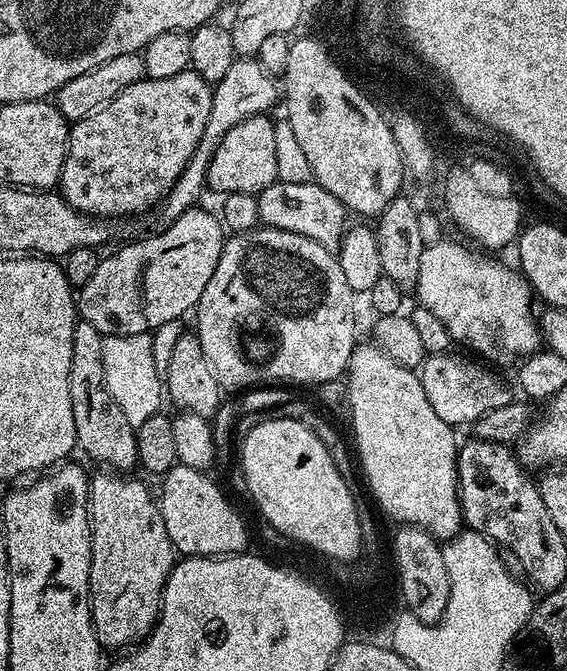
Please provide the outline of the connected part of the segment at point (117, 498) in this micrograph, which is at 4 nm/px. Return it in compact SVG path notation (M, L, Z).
M96 470L90 476L88 485L88 521L90 522L90 550L92 557L90 558L90 582L88 583L88 602L92 610L92 625L96 631L96 637L100 643L101 649L108 648L124 648L120 650L128 650L133 646L143 642L152 632L152 627L156 624L156 619L160 616L160 599L164 593L164 587L168 581L168 575L172 573L172 565L178 559L178 553L173 548L170 538L166 534L166 522L162 522L162 514L160 513L160 505L148 493L148 488L140 480L131 480L131 475L121 474L116 470Z

